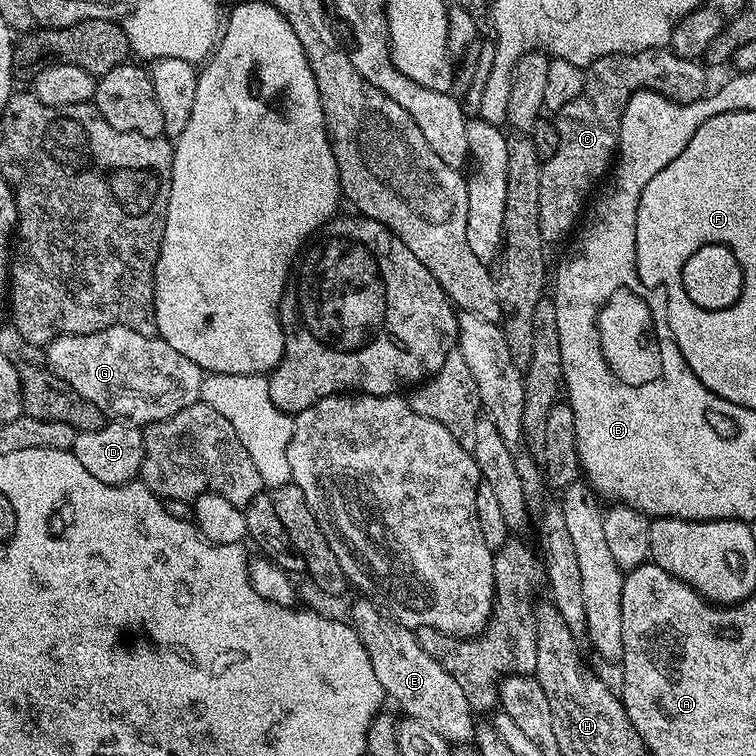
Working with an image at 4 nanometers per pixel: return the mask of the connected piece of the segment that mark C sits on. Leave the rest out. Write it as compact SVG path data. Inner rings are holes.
M667 47L630 54L610 54L588 65L582 94L578 94L574 102L566 102L566 106L555 113L558 150L554 158L540 165L542 194L538 194L538 226L545 242L567 241L573 235L593 195L592 187L605 179L613 163L620 142L622 114L628 99L641 88L648 88L651 92L661 92L679 104L701 100L709 91L707 70L700 60L682 58Z

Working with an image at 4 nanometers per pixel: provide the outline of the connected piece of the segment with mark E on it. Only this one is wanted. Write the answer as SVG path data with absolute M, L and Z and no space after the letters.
M359 598L352 606L352 617L350 623L362 638L362 646L366 646L366 654L370 654L370 662L374 666L374 674L378 677L378 682L382 682L385 697L392 700L404 711L405 717L422 722L434 730L449 745L464 744L473 739L476 734L477 721L472 720L474 715L473 701L466 698L463 683L457 677L451 676L438 664L438 662L416 641L416 634L413 629L405 627L399 621L392 619L385 611L379 608L375 601L368 598Z

